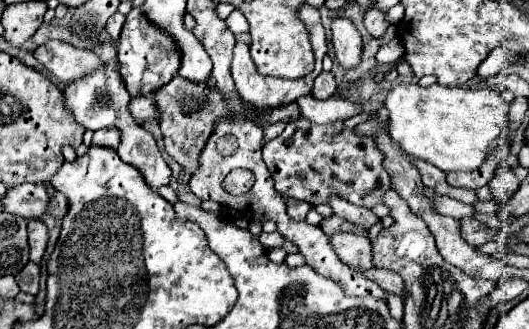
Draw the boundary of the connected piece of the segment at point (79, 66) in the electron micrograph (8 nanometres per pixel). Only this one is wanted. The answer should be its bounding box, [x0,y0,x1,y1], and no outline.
[34,41,104,83]

